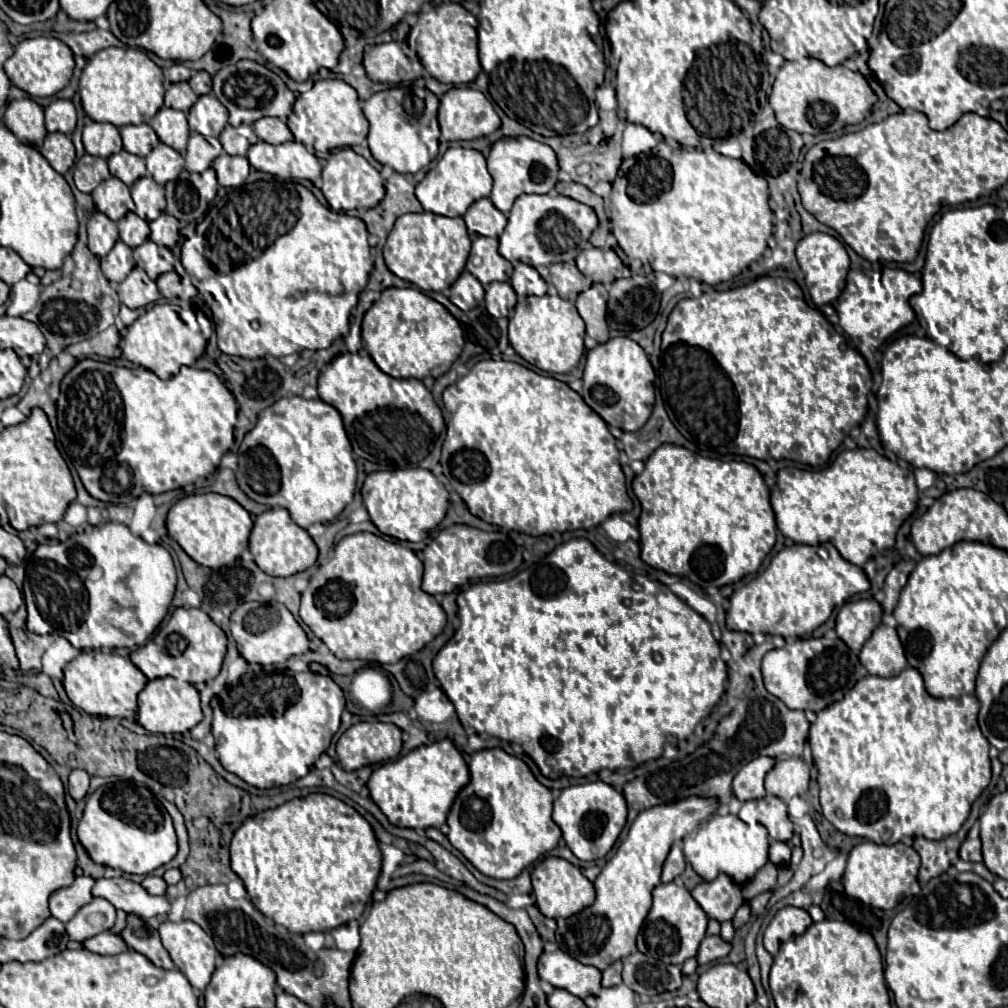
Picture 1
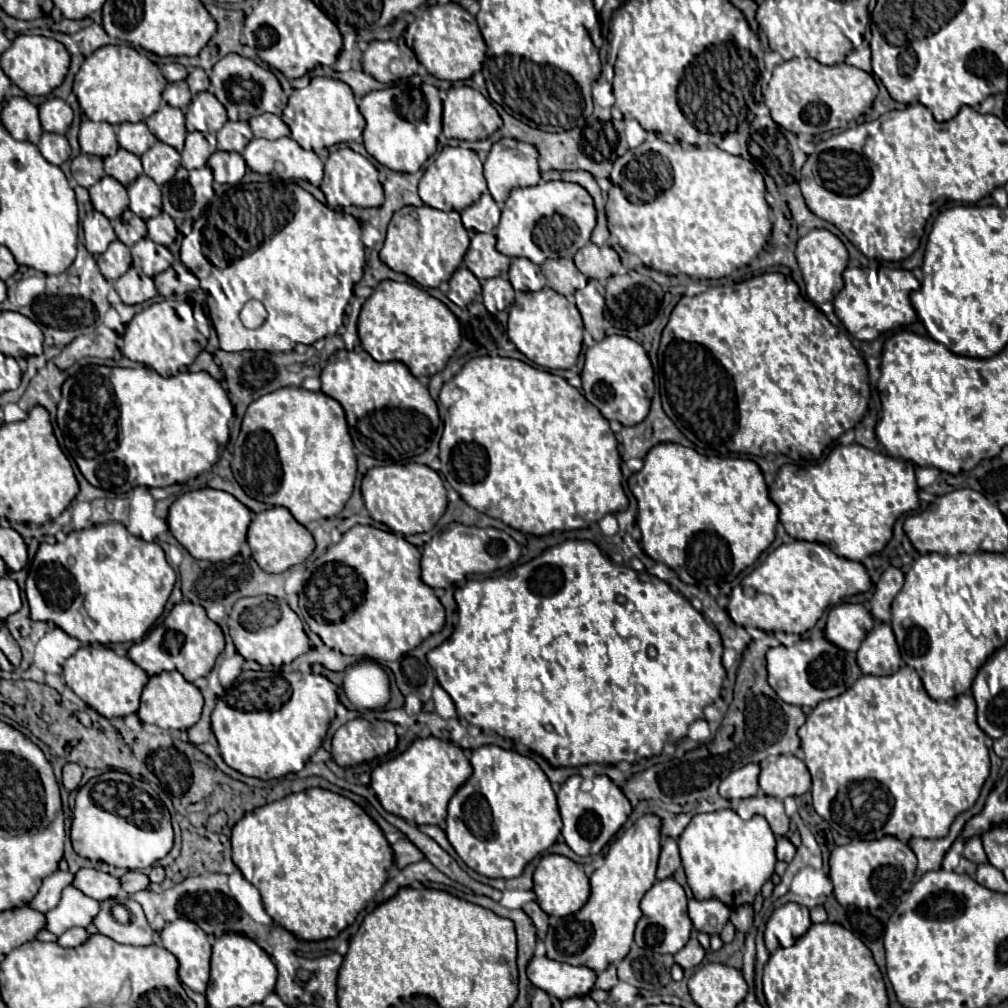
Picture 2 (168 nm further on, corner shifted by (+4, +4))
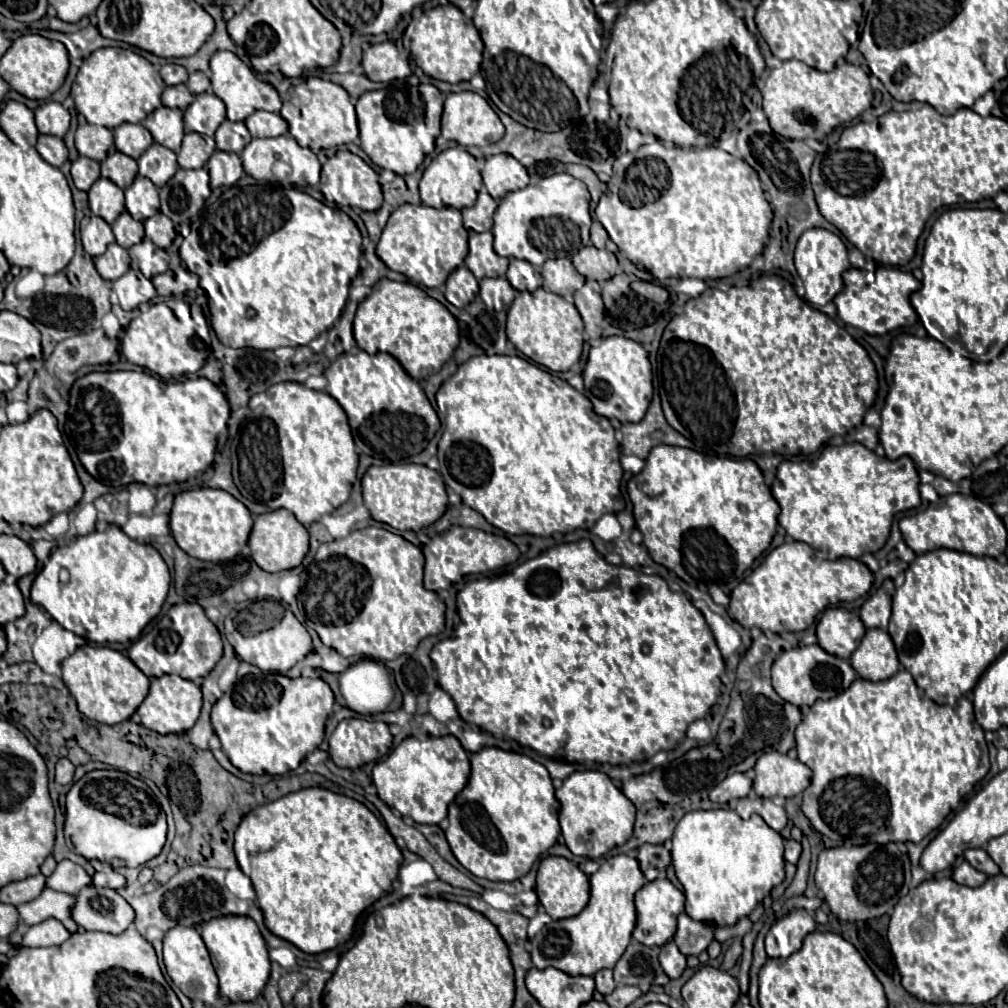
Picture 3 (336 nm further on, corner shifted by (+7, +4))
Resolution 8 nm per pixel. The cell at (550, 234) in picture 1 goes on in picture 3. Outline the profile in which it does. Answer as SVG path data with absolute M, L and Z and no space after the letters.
M568 173L541 178L520 191L508 193L494 213L494 251L502 257L516 257L542 265L546 259L570 257L572 251L590 243L590 195L584 183Z

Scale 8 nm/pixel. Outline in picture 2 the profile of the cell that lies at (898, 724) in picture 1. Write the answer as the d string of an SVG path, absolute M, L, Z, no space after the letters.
M901 667L897 673L885 675L885 677L861 675L857 679L857 683L851 689L847 689L843 695L819 703L811 711L811 715L807 717L805 725L799 729L799 737L801 737L801 749L805 753L803 761L805 761L811 777L813 777L813 787L811 787L813 809L837 833L841 833L845 837L851 837L851 839L871 841L871 839L881 839L885 835L893 835L897 839L911 839L911 837L939 839L939 837L947 835L947 831L949 831L949 827L951 827L951 823L955 821L957 815L961 815L963 811L973 807L985 779L989 777L989 751L987 751L987 745L985 745L987 735L975 723L975 699L973 699L973 695L963 693L963 695L957 695L955 699L949 699L949 701L935 701L927 695L927 691L923 689L921 677L911 667Z

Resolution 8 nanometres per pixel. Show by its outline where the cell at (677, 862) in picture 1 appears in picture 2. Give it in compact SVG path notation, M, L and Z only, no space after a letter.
M667 837L661 845L661 857L659 857L659 869L657 869L657 879L667 879L671 877L677 869L681 867L681 857L677 849L677 841Z

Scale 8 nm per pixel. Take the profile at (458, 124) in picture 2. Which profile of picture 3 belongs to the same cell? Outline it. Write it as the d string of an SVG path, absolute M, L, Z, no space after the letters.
M462 91L462 93L450 93L444 103L444 113L442 113L442 137L452 139L460 145L488 145L494 141L500 141L504 135L504 125L494 113L494 109L488 105L484 97L472 91Z

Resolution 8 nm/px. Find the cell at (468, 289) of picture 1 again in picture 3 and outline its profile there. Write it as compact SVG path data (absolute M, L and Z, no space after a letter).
M460 265L445 284L445 298L457 308L464 308L478 295L478 281L466 265Z

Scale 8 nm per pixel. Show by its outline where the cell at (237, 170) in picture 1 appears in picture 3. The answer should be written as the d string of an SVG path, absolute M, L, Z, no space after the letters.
M214 151L212 157L206 163L206 169L210 173L210 183L212 187L232 187L242 175L242 163L236 153L226 153L226 151Z

